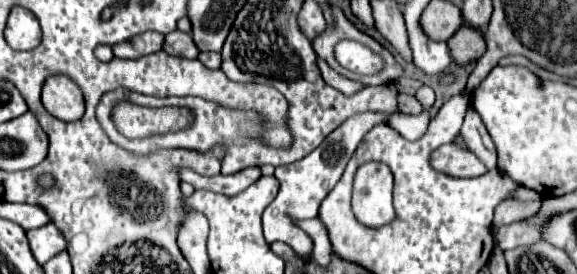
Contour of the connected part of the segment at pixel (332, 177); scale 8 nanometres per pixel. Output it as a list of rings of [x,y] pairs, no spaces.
[[[360,112],[350,118],[346,118],[314,152],[304,156],[298,162],[284,164],[276,168],[276,178],[280,180],[280,192],[272,200],[272,204],[264,210],[264,238],[266,242],[286,242],[298,256],[308,256],[312,252],[312,240],[310,236],[298,226],[300,220],[316,218],[320,202],[328,196],[328,192],[336,186],[340,180],[350,156],[354,154],[356,146],[364,138],[364,134],[374,128],[376,124],[386,124],[392,114],[386,112]]]

